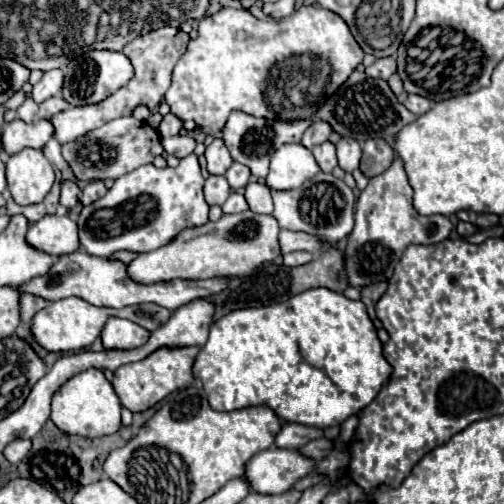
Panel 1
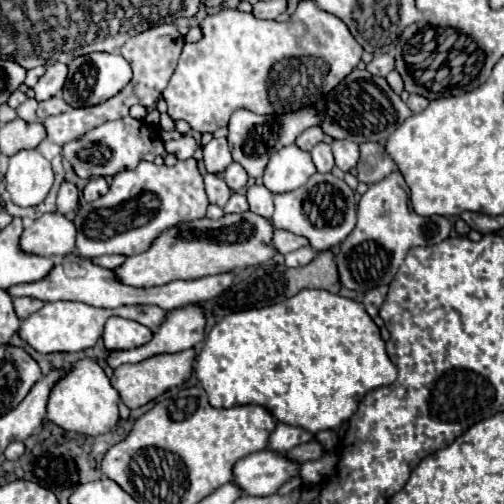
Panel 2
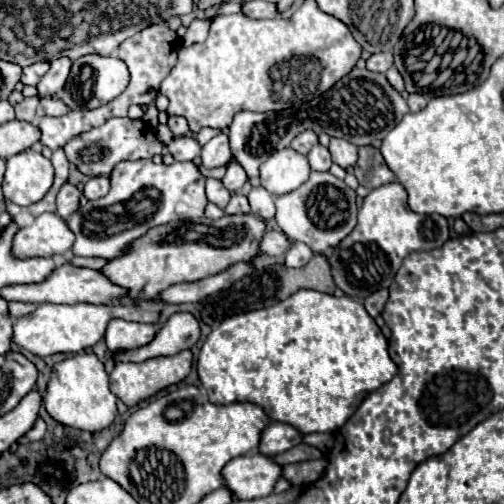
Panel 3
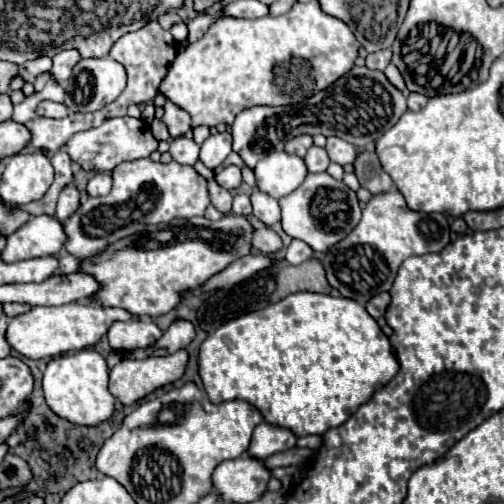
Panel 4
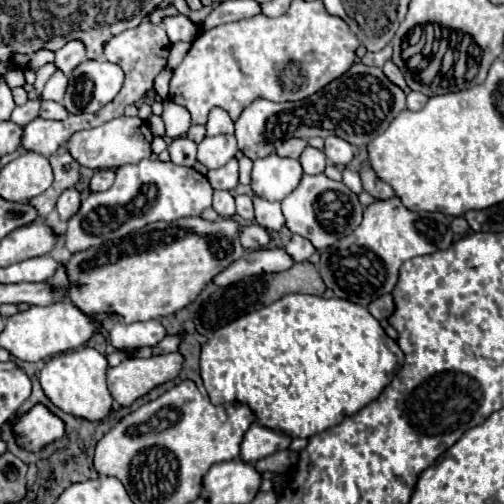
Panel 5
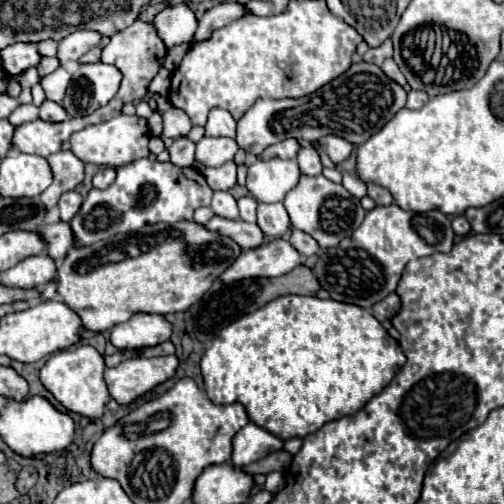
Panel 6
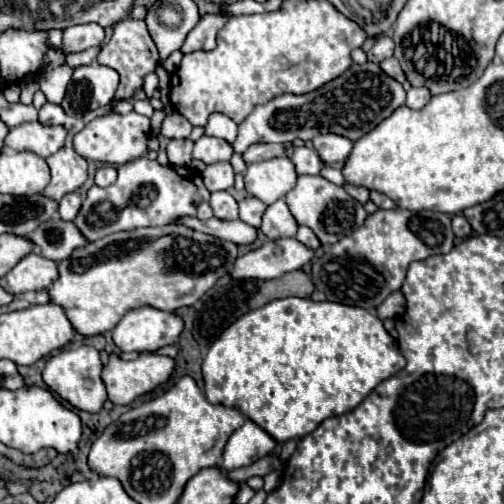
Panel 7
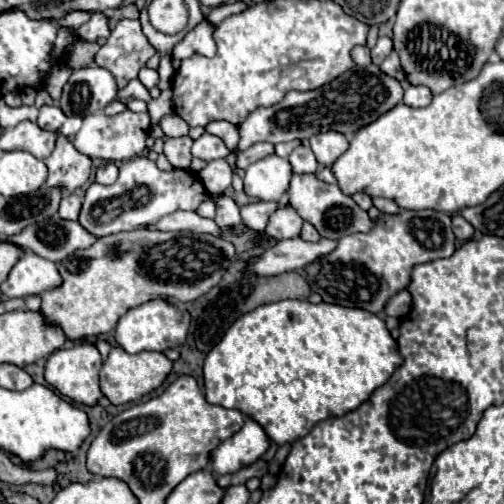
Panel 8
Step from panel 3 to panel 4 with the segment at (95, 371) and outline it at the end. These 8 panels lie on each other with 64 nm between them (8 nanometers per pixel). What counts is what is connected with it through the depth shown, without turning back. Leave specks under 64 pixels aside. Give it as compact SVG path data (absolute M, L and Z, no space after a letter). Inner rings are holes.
M84 348L74 354L52 358L44 370L42 388L48 406L72 424L96 426L106 422L114 412L114 396L108 390L108 366L106 360L92 348Z

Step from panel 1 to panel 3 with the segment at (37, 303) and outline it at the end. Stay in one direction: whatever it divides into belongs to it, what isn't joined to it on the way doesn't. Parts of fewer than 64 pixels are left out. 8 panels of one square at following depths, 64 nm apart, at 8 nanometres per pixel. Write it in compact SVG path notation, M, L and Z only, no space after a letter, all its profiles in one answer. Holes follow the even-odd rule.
M8 302L8 312L12 318L20 318L20 316L26 316L30 312L36 310L36 304L30 304L30 302Z

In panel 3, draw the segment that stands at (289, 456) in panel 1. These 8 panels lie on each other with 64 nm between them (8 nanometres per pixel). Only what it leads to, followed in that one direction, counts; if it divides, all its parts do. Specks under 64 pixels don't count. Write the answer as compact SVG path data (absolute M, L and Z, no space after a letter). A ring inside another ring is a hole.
M250 452L232 458L222 468L222 480L234 498L254 500L272 494L274 484L280 478L280 470L282 468L272 458L260 452Z

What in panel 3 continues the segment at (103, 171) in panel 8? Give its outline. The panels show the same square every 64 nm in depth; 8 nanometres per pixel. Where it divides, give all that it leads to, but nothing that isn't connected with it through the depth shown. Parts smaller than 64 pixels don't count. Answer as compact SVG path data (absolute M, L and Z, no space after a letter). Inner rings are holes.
M94 176L86 182L84 196L88 200L96 200L96 198L102 198L104 194L108 194L108 190L110 190L110 178L108 176Z

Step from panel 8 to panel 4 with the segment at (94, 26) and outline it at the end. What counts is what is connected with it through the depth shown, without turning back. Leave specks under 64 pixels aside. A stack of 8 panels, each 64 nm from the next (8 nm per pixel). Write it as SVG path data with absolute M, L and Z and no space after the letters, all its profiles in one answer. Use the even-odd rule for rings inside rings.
M70 48L70 50L62 50L62 52L58 52L52 60L54 60L54 64L52 64L52 78L56 78L56 80L68 80L68 76L72 74L72 68L78 64L78 60L80 60L82 56L80 56L80 52L76 52L76 48Z

